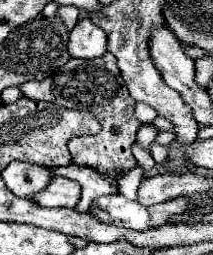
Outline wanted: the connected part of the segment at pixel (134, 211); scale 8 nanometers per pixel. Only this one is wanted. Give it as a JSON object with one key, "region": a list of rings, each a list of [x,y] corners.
{"region":[[[106,195],[94,201],[92,215],[96,215],[104,223],[114,223],[118,227],[148,231],[150,229],[150,213],[144,205],[136,201],[128,201],[122,195]]]}

